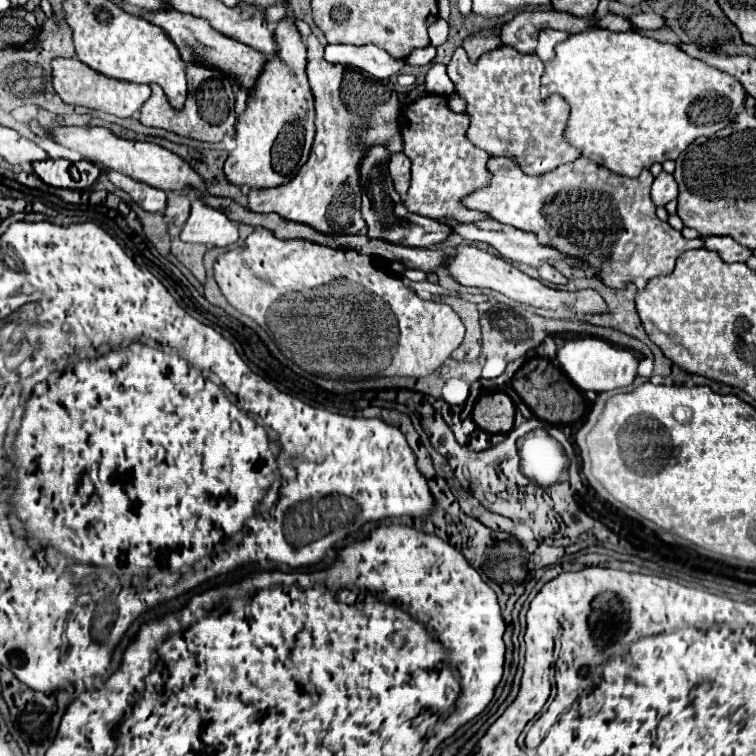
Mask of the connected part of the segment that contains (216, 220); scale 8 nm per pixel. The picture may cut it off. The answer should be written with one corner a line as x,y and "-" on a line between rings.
200,198
192,202
192,212
182,228
180,238
192,244
206,246
232,246
238,242
238,224
228,220
220,210
210,208

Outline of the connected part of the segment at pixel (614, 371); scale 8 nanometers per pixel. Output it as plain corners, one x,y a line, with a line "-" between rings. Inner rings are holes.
556,338
558,344
558,362
568,374
568,378
584,392
610,392
618,388
626,388
634,382
638,360
630,350
616,348
600,338
574,338
574,340
562,340

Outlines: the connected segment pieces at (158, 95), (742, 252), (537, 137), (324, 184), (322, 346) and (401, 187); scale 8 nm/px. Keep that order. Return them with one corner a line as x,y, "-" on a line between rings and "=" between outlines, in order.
188,66
188,100
184,104
184,110
174,112
172,106
168,106
168,100
164,98
164,92
160,86
150,86
152,96
148,102
140,108
140,122
144,126
152,128
164,128
168,132
180,134
184,138
200,140
200,142
222,142
226,136
234,138
236,130
236,120
238,114
234,112
234,92
232,92
232,82
224,78
224,74
216,74
212,68
202,68
202,66
=
706,236
704,238
704,248
706,250
714,250
718,252
718,256
732,264
732,262
746,262
752,252
744,246
740,246
738,242
732,242
732,238
716,238
716,236
=
498,46
484,52
478,62
470,62
464,48
452,54
448,76
454,92
466,100
470,126
468,142
490,156
508,156
518,162
524,174
546,174
562,164
574,162
582,152
564,138
570,106
562,98
542,98
540,78
544,64
536,54
522,54
512,46
=
310,34
306,40
308,46
308,80
312,88
312,96
316,102
316,138
310,152
308,162
298,170
296,178
284,186
272,190
252,190
248,196
248,208
254,212
270,214
276,212
284,220
306,224
322,234
358,234
366,224
360,216
360,176
358,162
364,158
364,146
374,146
374,142
388,144
388,138
396,134
396,112
398,112
398,92
390,80
368,78
368,74
360,74
360,70
344,64
330,64
324,60
324,44
=
254,230
244,246
228,250
216,260
214,278
238,312
256,320
288,360
314,376
332,380
428,376
464,340
466,328
448,304
418,298
398,276
376,270
372,258
356,250
332,250
304,240
280,240
268,230
=
392,154
390,174
392,174
392,180
396,182
398,194
400,196
406,194
410,188
410,160
406,158
406,154

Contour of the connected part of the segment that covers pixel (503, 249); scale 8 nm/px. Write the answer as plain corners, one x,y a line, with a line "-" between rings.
440,218
438,222
452,228
452,232
460,234
468,242
486,242
494,246
502,258
514,262
526,262
536,266
538,262
558,262
560,254
556,250
548,250
536,242
534,234
524,234
512,226
504,226
492,220
478,220
478,222
456,222
450,218

